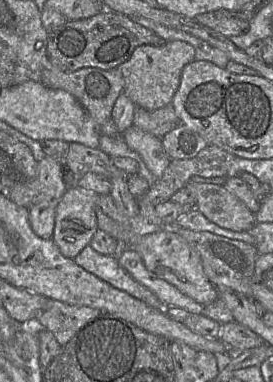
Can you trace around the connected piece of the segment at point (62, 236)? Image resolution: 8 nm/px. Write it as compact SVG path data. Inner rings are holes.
M77 185L68 188L57 203L52 240L63 256L76 257L97 232L99 195Z

